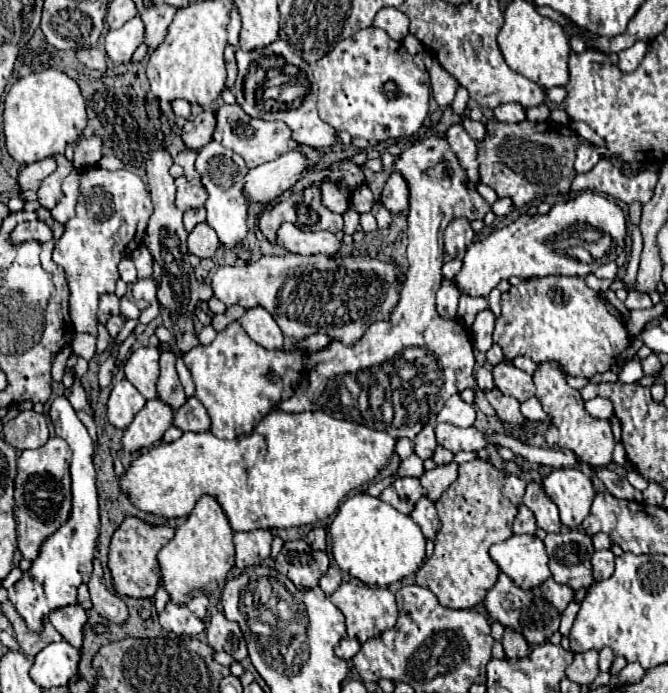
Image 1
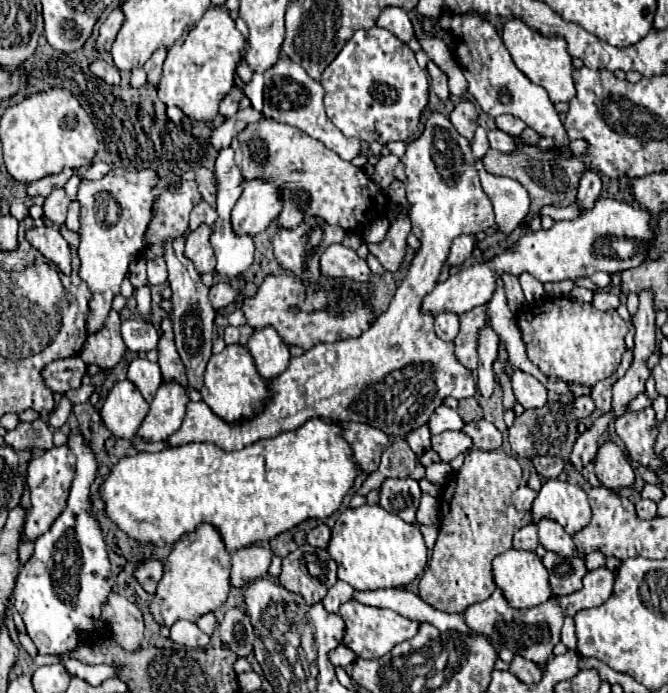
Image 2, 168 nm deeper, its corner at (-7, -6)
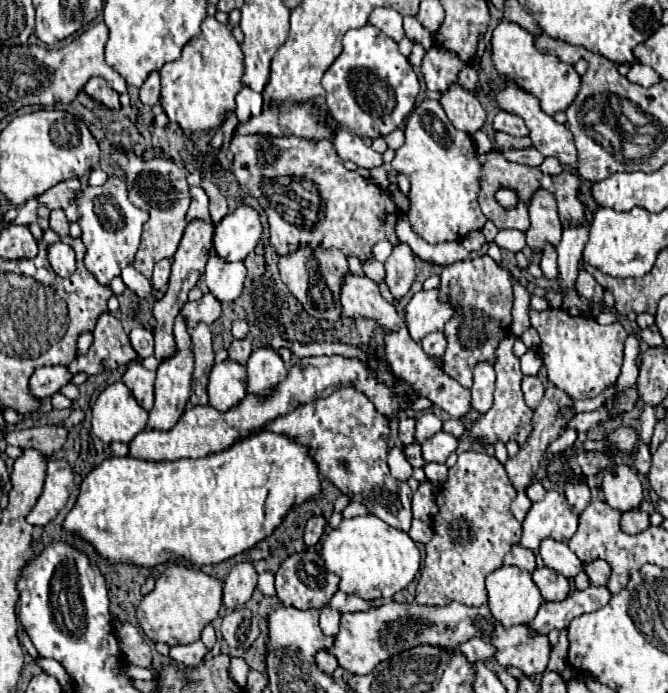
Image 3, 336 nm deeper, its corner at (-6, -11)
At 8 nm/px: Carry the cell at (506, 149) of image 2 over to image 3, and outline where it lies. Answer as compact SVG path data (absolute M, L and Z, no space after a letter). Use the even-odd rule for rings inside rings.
M527 147L527 149L511 149L511 151L501 151L503 157L511 163L523 163L523 165L541 165L543 163L543 155L535 149L535 147Z

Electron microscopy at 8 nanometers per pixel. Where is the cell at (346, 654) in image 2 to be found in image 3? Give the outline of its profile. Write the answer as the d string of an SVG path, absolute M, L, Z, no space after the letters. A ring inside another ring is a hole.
M319 651L319 653L315 655L315 661L317 661L317 667L319 667L321 671L325 671L325 673L333 673L333 671L339 667L337 659L335 659L329 651Z

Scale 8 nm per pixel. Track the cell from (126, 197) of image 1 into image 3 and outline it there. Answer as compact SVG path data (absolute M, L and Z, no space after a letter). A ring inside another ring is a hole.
M109 177L101 187L83 187L77 197L79 209L79 227L81 227L81 241L85 243L85 267L95 275L95 279L109 287L113 277L121 273L123 267L133 263L135 251L141 239L141 227L147 221L147 211L135 207L129 201L125 181L117 177Z

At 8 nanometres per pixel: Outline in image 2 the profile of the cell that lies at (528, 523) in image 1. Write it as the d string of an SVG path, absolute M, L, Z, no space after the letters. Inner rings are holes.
M528 524L528 526L524 526L522 530L518 530L518 532L514 534L512 548L534 552L536 546L538 546L538 534L536 534L536 526L534 526L534 524Z

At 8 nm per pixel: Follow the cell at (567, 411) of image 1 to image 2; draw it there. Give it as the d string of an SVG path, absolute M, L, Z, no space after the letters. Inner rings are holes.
M606 442L600 446L594 466L598 480L614 492L630 488L634 484L634 468L614 442Z

